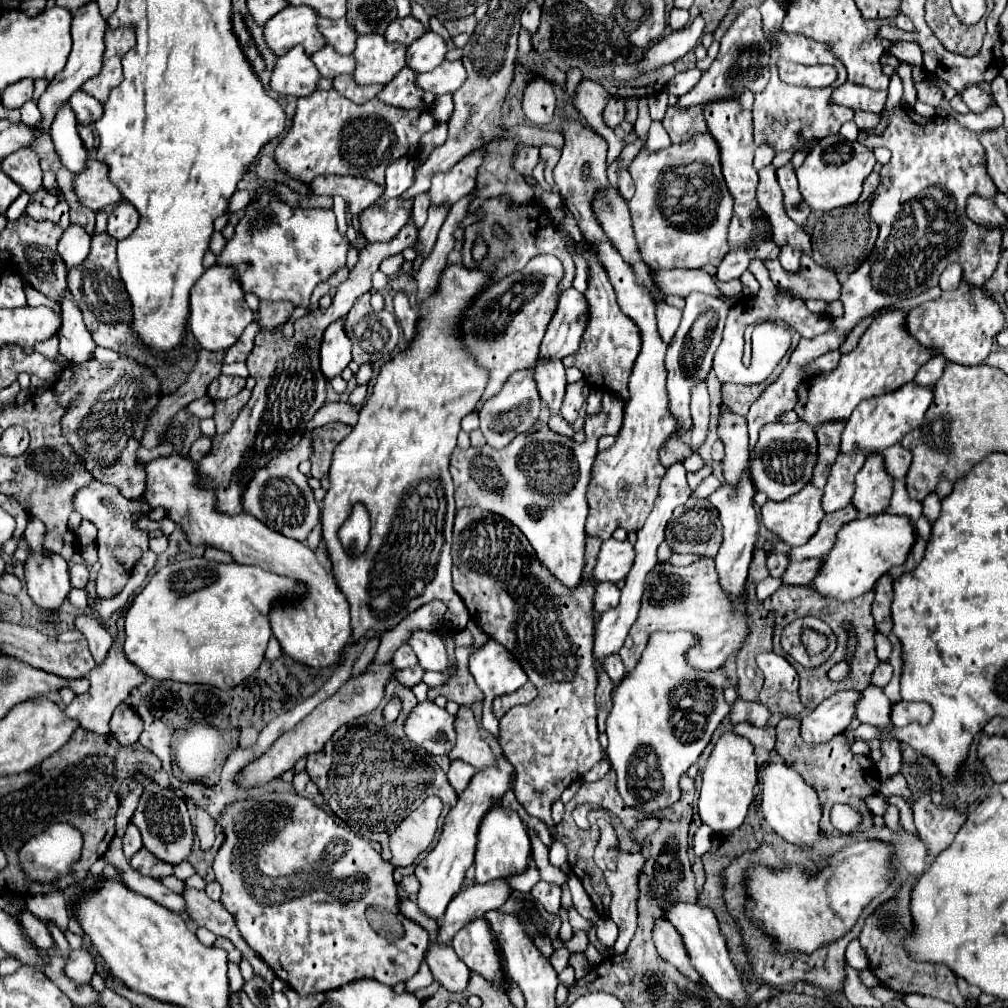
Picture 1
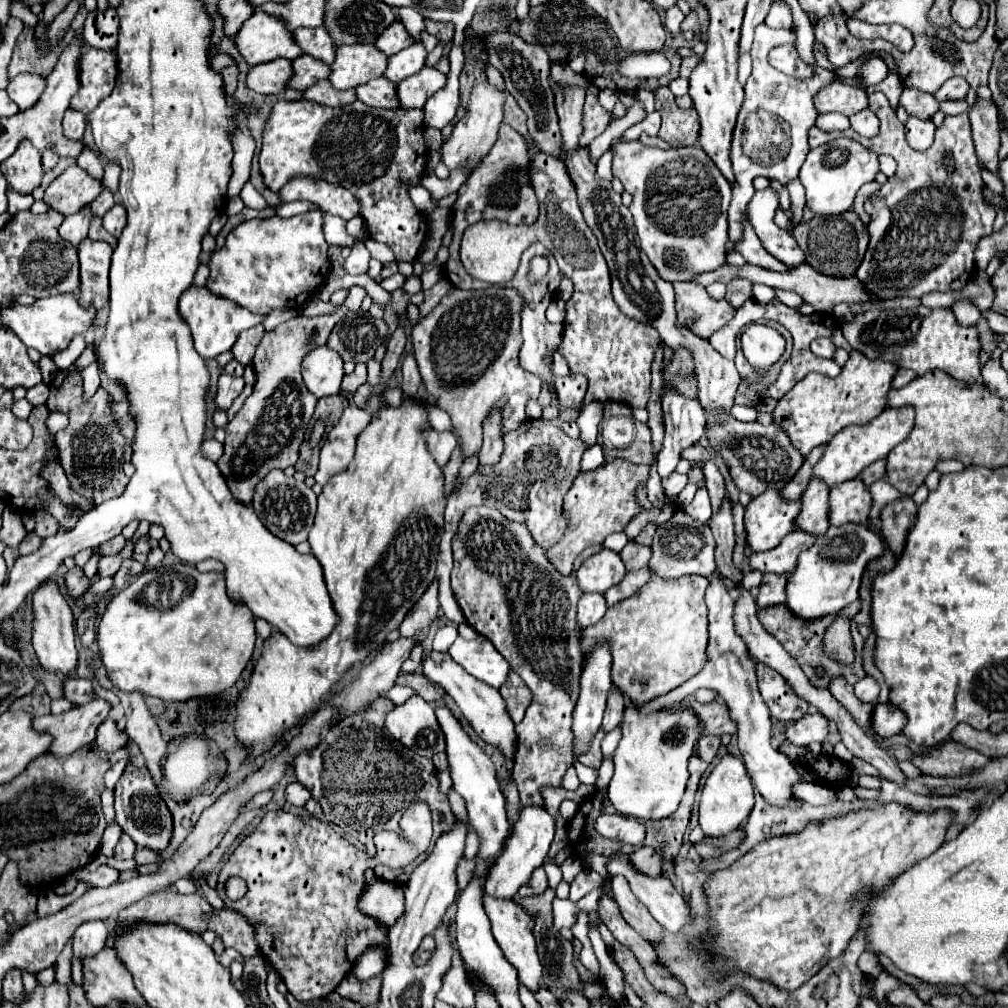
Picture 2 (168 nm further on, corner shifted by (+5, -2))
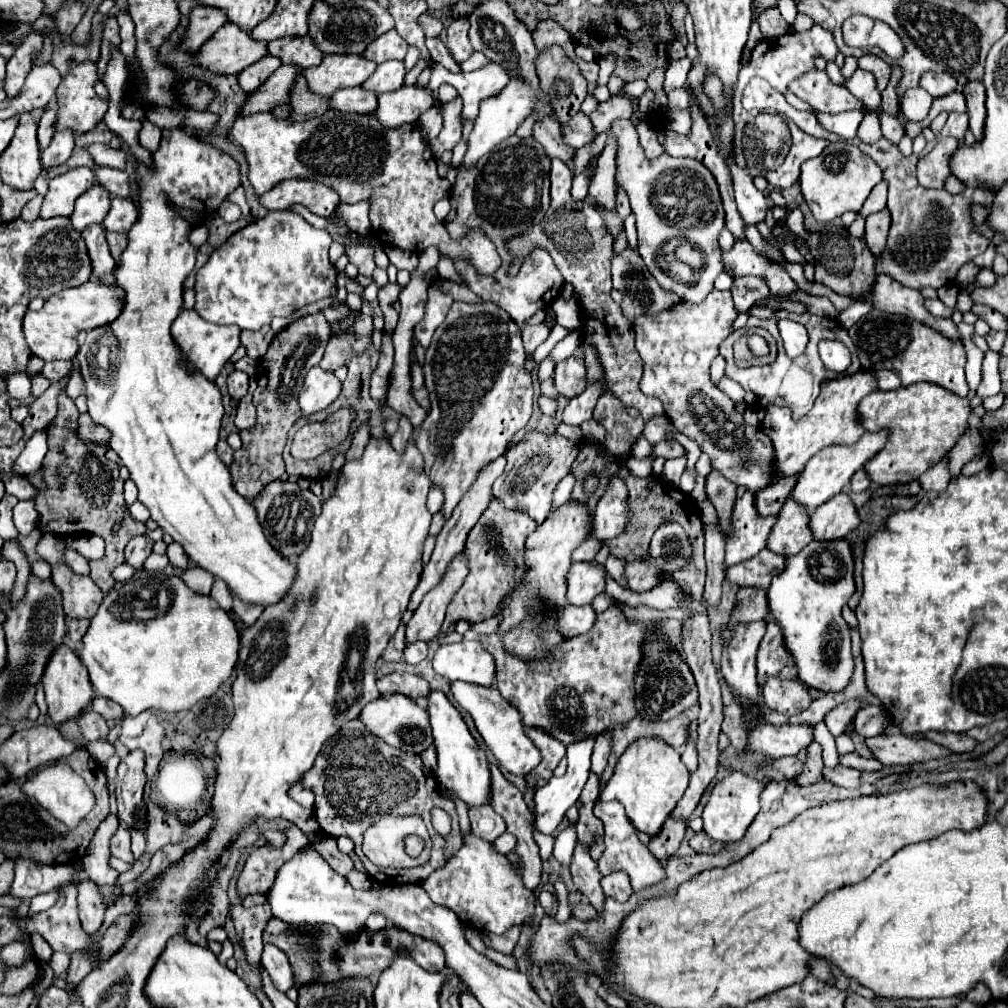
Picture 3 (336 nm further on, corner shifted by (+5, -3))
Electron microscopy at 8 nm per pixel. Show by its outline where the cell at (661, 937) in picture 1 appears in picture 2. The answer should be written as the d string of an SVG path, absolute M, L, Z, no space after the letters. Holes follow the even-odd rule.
M616 875L612 877L612 893L614 901L622 913L622 917L648 941L656 941L662 935L662 927L654 921L650 911L634 897L626 877Z

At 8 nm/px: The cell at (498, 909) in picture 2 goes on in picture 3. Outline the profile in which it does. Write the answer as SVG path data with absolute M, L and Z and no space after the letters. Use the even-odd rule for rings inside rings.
M474 834L464 836L464 846L448 860L444 868L432 872L422 886L434 904L448 906L458 914L462 924L474 926L480 932L486 930L504 934L510 926L526 926L534 922L534 892L524 888L504 854L494 852L490 842L480 840Z

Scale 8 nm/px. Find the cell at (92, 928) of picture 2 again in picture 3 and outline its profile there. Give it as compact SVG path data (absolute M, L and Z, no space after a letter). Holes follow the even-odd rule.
M90 878L78 882L78 912L84 932L94 936L102 928L104 906L98 894L98 886Z

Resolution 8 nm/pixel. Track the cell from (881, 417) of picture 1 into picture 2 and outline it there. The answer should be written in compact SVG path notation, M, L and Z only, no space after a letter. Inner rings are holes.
M910 407L884 409L874 421L870 421L870 425L862 425L862 427L850 425L850 429L842 429L842 433L836 433L832 437L832 441L824 449L822 459L816 463L812 475L828 487L856 479L866 465L886 457L898 443L902 443L902 439L906 439L912 427L914 427L914 409Z

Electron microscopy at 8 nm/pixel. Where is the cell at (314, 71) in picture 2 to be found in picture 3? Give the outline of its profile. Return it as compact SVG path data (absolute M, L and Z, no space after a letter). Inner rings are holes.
M282 64L264 86L254 90L248 96L246 106L242 108L242 116L256 112L270 112L280 104L290 102L290 86L294 86L294 78L302 74L302 66L286 66Z

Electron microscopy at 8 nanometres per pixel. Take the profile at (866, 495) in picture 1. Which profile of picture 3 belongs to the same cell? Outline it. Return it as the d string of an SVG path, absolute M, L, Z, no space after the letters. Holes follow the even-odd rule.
M836 494L826 502L826 506L818 506L810 516L810 528L816 540L834 540L844 538L848 532L858 528L858 510L848 494Z

